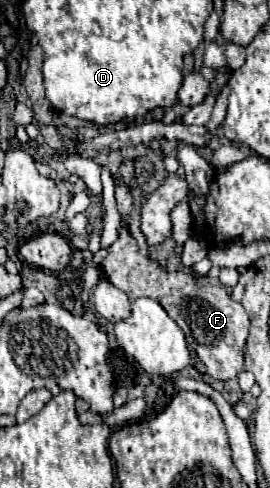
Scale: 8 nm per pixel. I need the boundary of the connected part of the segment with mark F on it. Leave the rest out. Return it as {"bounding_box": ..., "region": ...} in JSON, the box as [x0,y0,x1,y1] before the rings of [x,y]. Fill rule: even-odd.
{"bounding_box":[102,226,250,380],"region":[[[128,226],[120,228],[116,244],[108,246],[108,254],[102,260],[102,270],[106,278],[130,300],[140,296],[158,298],[158,302],[162,302],[162,308],[170,314],[170,318],[174,318],[174,322],[178,322],[182,332],[188,336],[188,348],[198,354],[212,378],[230,380],[242,372],[242,356],[248,338],[250,318],[242,304],[230,298],[224,286],[198,286],[192,272],[166,270],[166,266],[152,260],[138,248]]]}

